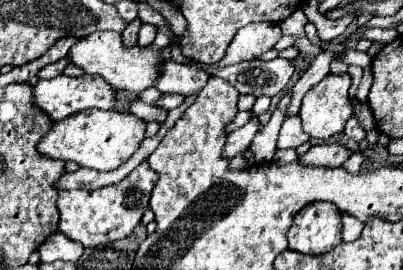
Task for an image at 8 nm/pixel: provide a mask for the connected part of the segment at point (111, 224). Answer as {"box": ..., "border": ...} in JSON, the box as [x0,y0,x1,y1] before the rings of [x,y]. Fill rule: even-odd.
{"box":[58,162,158,248],"border":[[[142,162],[122,182],[114,186],[104,186],[98,190],[58,190],[58,230],[70,240],[82,244],[84,248],[108,244],[130,236],[132,230],[140,224],[144,210],[148,208],[150,192],[156,184],[156,178],[158,174],[152,172],[146,162]]]}

